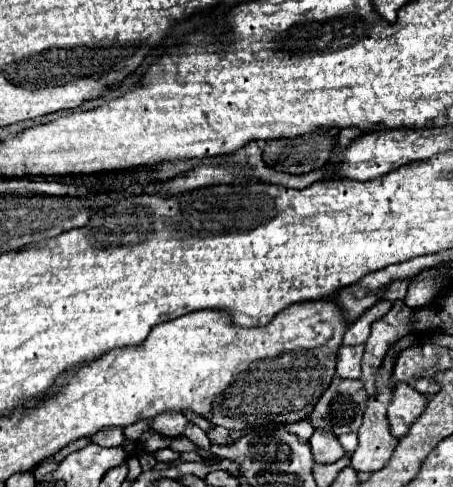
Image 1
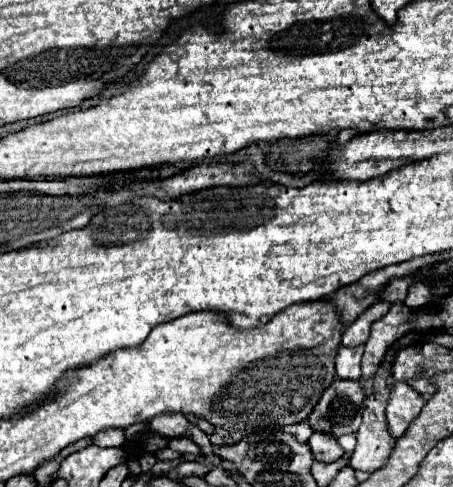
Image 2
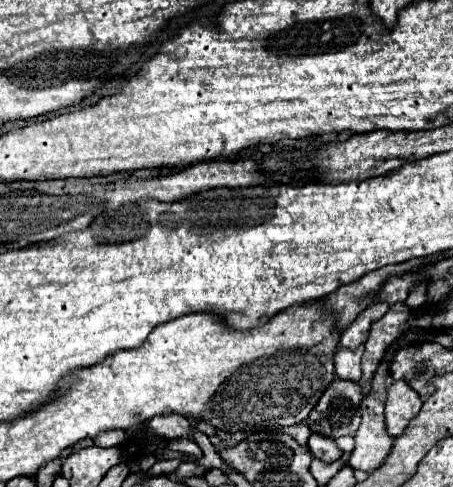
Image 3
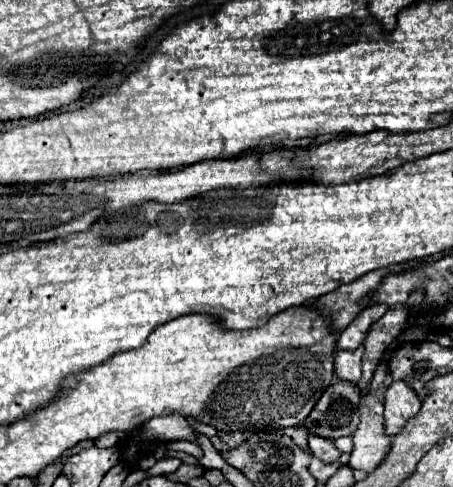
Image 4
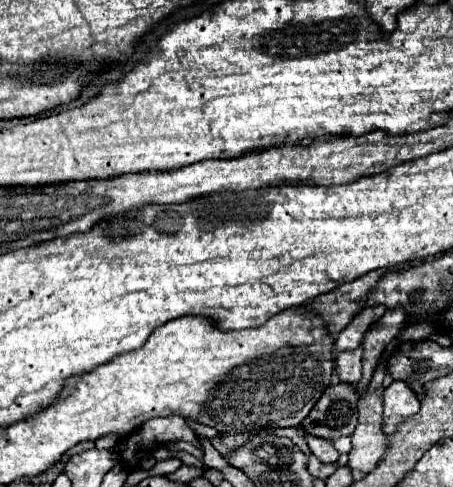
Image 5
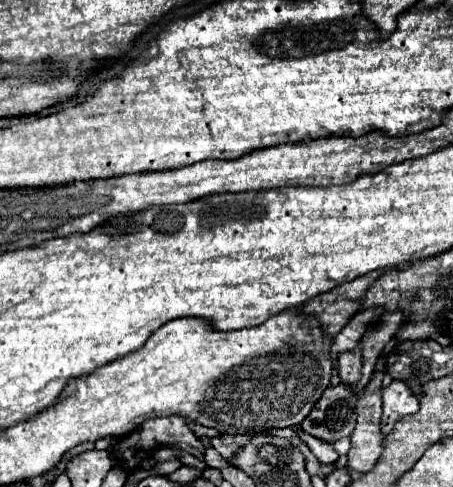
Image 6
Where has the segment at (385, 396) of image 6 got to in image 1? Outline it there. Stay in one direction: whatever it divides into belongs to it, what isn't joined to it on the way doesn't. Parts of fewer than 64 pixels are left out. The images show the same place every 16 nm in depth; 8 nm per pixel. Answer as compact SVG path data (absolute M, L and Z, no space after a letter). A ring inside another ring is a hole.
M400 382L394 390L392 404L388 406L388 418L392 426L392 434L396 438L402 438L408 434L408 428L414 420L418 420L420 412L424 412L428 404L428 398L414 390L410 384Z

